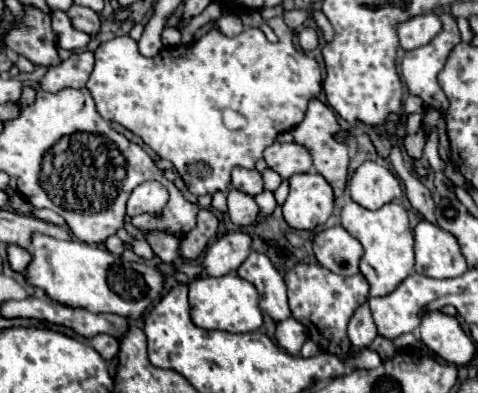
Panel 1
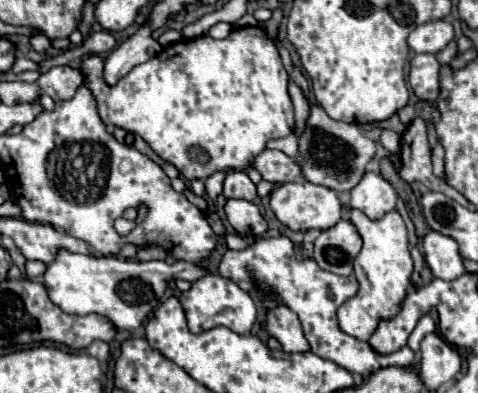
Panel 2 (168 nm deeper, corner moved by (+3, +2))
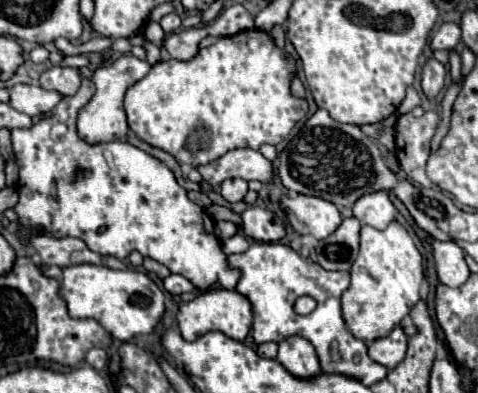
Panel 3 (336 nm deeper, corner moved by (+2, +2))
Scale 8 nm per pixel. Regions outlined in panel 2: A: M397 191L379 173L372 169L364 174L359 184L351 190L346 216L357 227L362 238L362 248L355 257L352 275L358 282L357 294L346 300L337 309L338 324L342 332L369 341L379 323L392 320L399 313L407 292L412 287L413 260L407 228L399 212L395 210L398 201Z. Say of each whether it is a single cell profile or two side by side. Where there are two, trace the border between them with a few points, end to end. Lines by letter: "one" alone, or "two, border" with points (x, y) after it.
A: two, border (349, 209), (359, 209), (370, 219), (374, 220), (394, 209)

